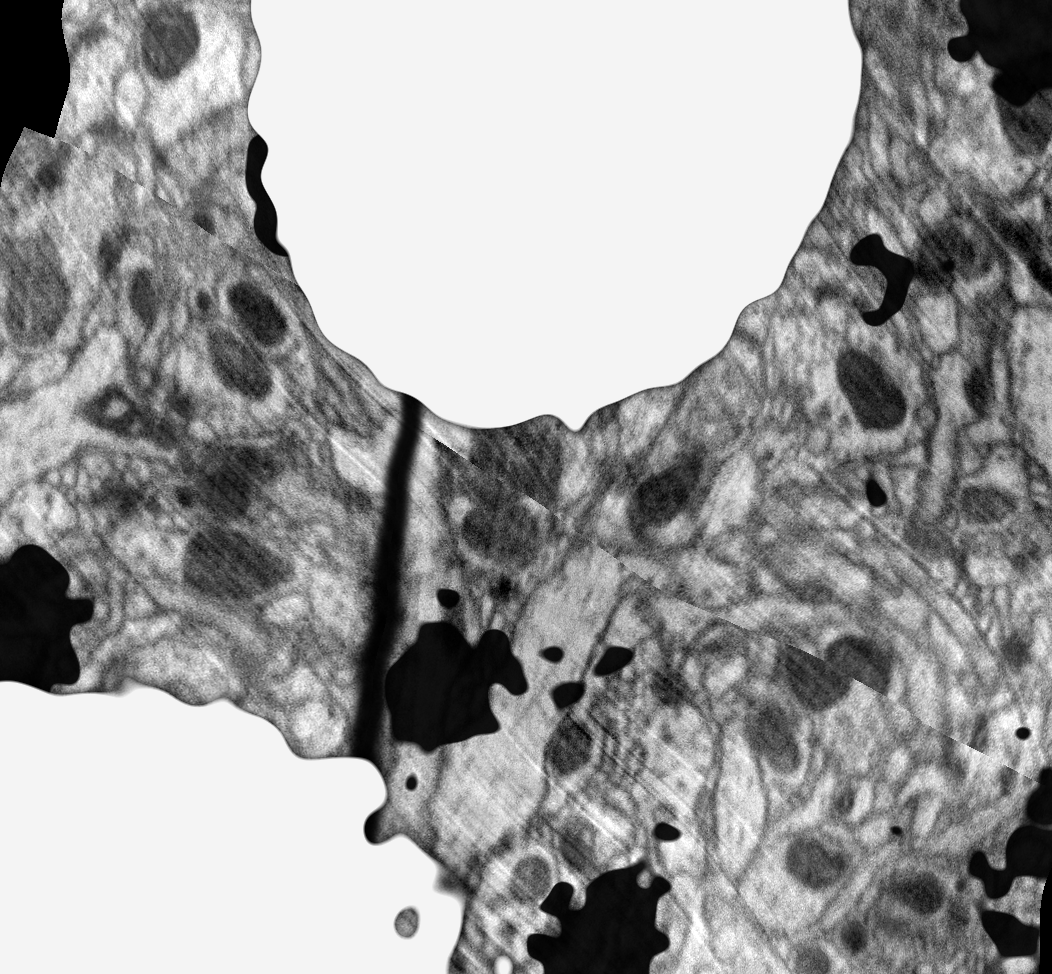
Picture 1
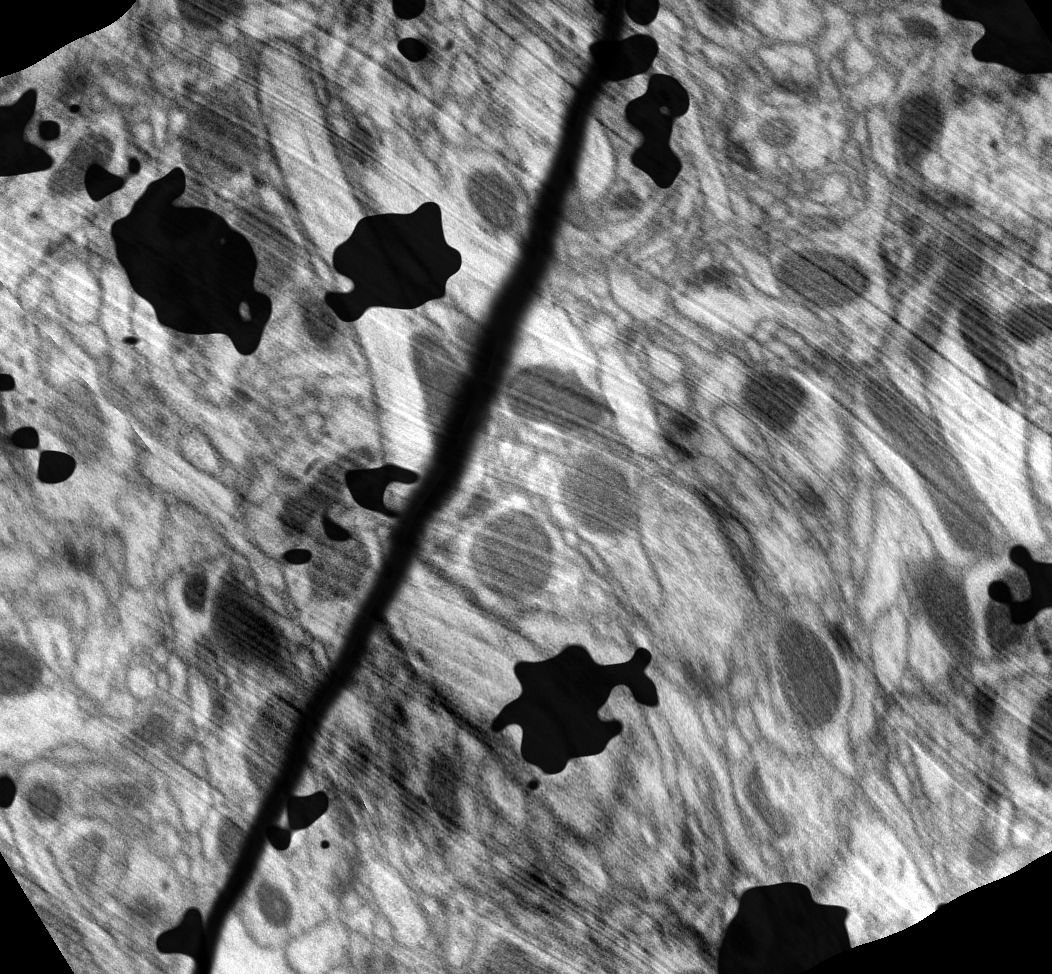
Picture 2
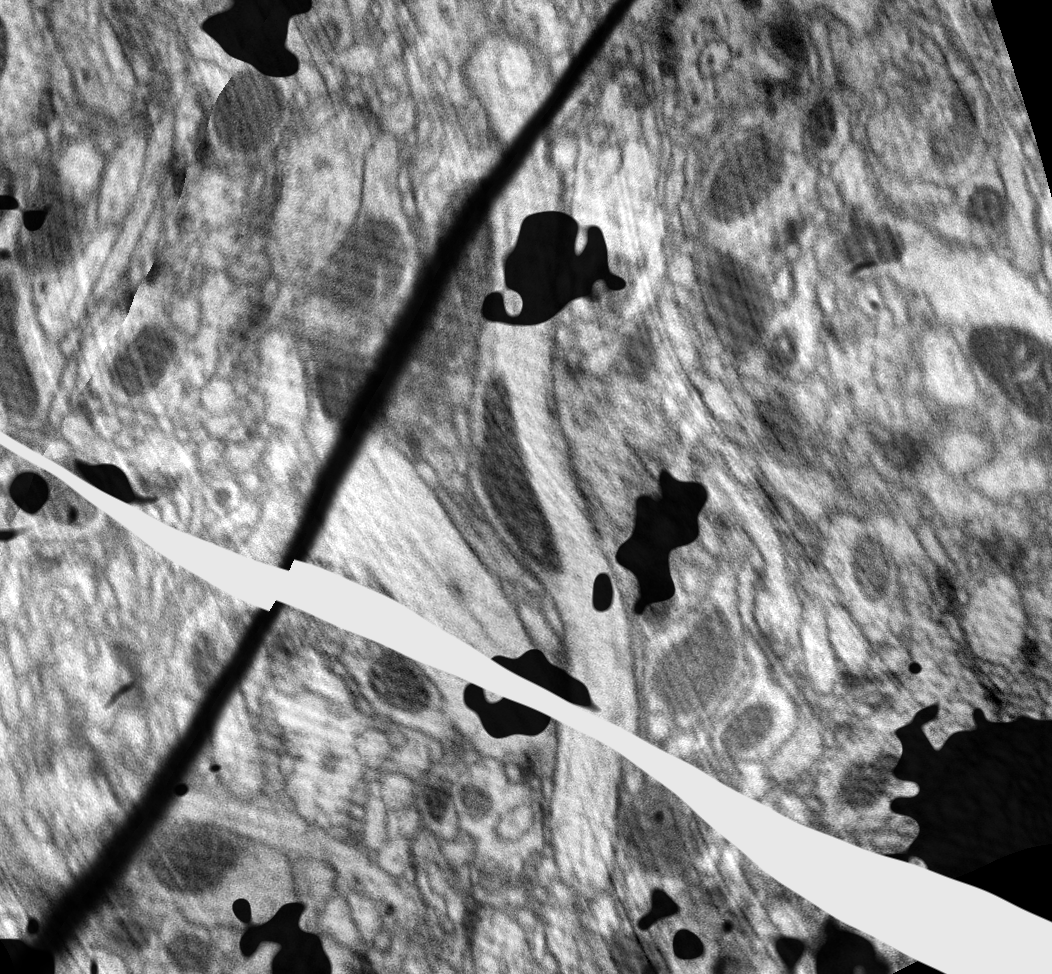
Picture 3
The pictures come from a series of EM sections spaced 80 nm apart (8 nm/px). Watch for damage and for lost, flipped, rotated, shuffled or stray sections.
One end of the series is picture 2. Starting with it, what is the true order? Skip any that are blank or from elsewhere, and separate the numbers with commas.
2, 3, 1

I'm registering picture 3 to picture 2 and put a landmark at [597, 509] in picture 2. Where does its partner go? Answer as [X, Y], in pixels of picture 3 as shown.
[375, 245]

